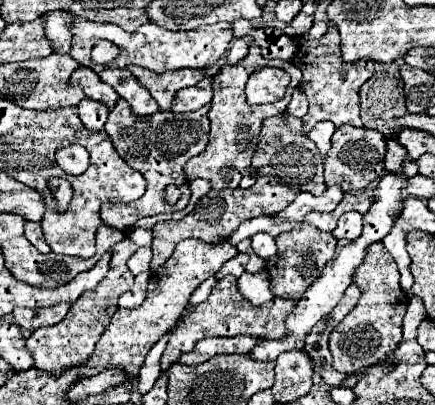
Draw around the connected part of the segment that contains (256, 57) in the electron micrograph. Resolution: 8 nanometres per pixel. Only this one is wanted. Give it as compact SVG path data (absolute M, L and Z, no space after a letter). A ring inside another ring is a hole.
M257 45L249 47L249 53L245 59L241 59L237 65L229 67L221 67L215 75L213 75L213 101L211 101L211 111L209 111L209 119L211 119L211 133L209 133L209 143L205 147L205 151L197 157L191 157L185 165L185 177L189 181L201 177L207 179L211 183L213 189L233 189L239 187L239 181L245 173L245 169L251 165L251 157L253 151L257 149L257 139L259 139L259 131L261 131L261 123L267 117L273 117L277 113L283 113L291 101L291 91L299 85L301 81L301 69L295 67L289 61L281 61L281 59L265 59L261 55L261 49ZM257 67L281 67L283 71L289 73L291 83L287 87L287 93L281 101L273 103L273 105L249 105L245 101L245 83L249 79L249 75L253 71L257 71Z

